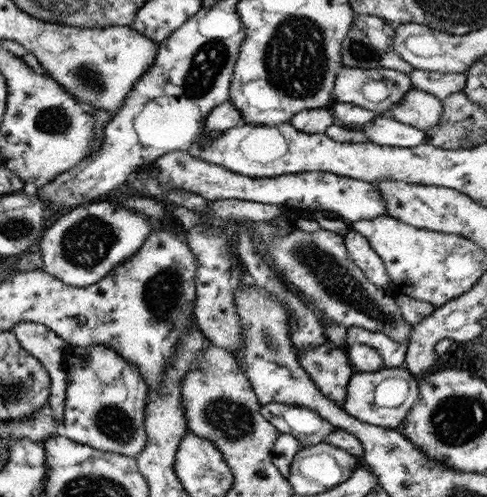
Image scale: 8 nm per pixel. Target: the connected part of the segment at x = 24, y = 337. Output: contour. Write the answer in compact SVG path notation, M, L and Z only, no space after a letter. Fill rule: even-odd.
M18 322L9 330L23 350L33 356L49 374L50 390L48 397L51 416L62 420L65 396L65 369L61 353L68 344L56 336L49 328L34 322Z

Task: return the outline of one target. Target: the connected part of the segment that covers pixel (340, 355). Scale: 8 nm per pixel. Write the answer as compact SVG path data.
M326 342L317 348L299 349L299 352L295 350L295 357L319 393L343 408L346 384L352 376L346 353Z

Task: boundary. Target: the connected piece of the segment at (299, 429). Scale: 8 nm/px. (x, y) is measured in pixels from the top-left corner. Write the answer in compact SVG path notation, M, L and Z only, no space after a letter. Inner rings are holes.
M271 402L261 405L259 413L279 433L293 435L303 447L320 443L336 429L336 426L306 407Z

